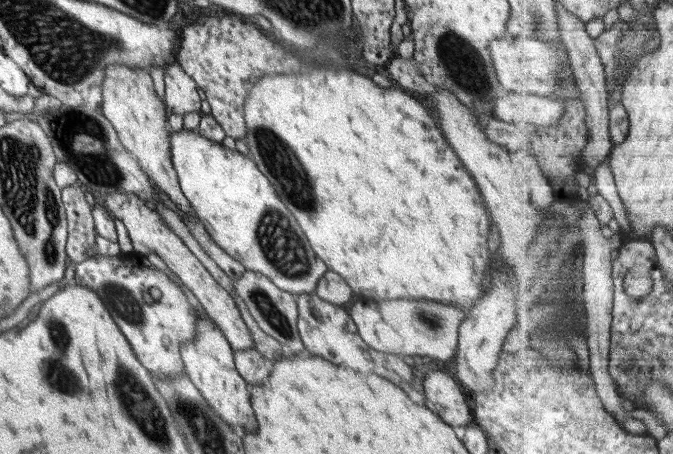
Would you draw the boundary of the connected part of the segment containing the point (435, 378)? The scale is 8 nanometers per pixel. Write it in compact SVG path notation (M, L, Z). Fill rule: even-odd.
M449 370L446 372L430 372L424 379L425 404L430 410L438 409L438 416L453 428L468 425L473 422L472 406L469 399L463 394L458 380Z

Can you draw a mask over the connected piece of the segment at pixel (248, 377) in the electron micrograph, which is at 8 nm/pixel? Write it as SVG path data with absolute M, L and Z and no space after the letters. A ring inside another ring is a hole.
M255 347L234 350L235 365L248 385L262 385L268 381L269 363Z

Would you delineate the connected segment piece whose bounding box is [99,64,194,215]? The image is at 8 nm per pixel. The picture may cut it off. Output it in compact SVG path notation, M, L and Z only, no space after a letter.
M123 64L107 66L102 96L99 110L114 126L122 146L135 157L140 169L149 180L166 193L182 212L194 215L190 201L184 196L176 178L176 170L172 166L170 142L168 142L170 139L168 109L164 101L158 98L149 71L143 68L128 68Z

